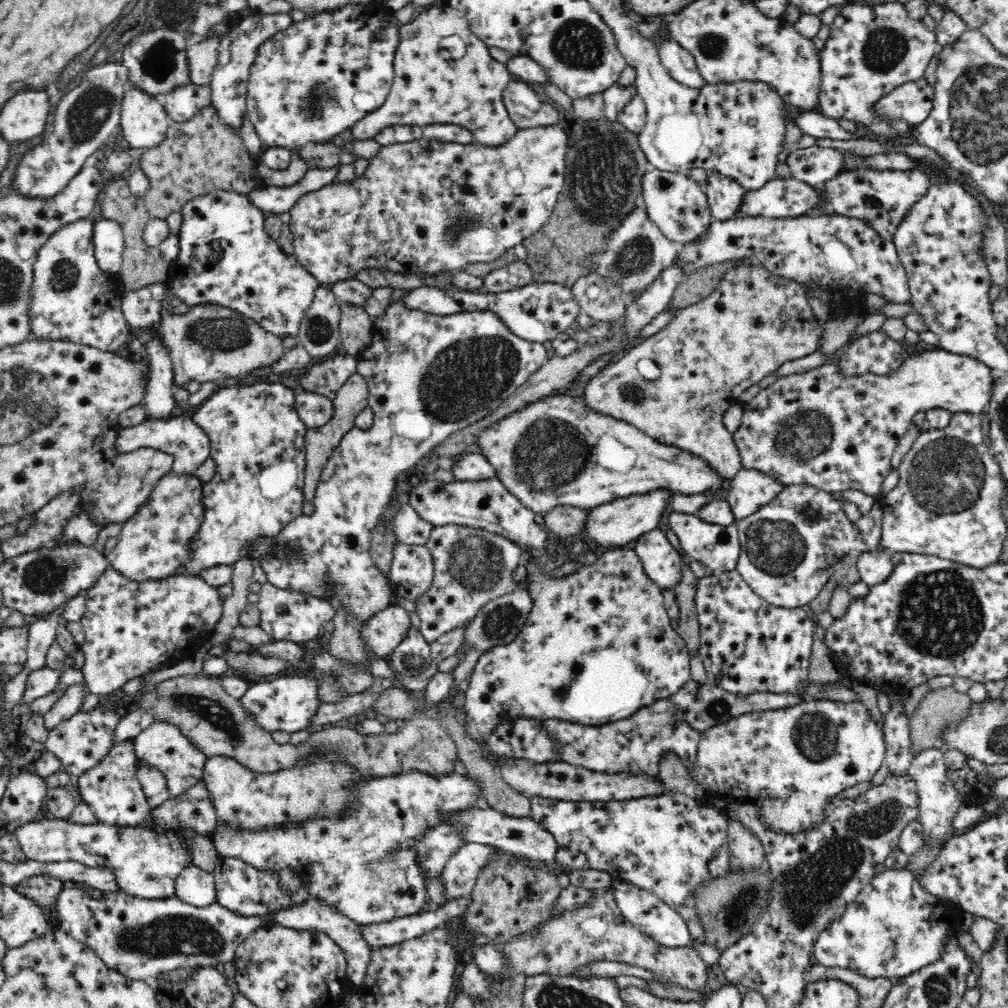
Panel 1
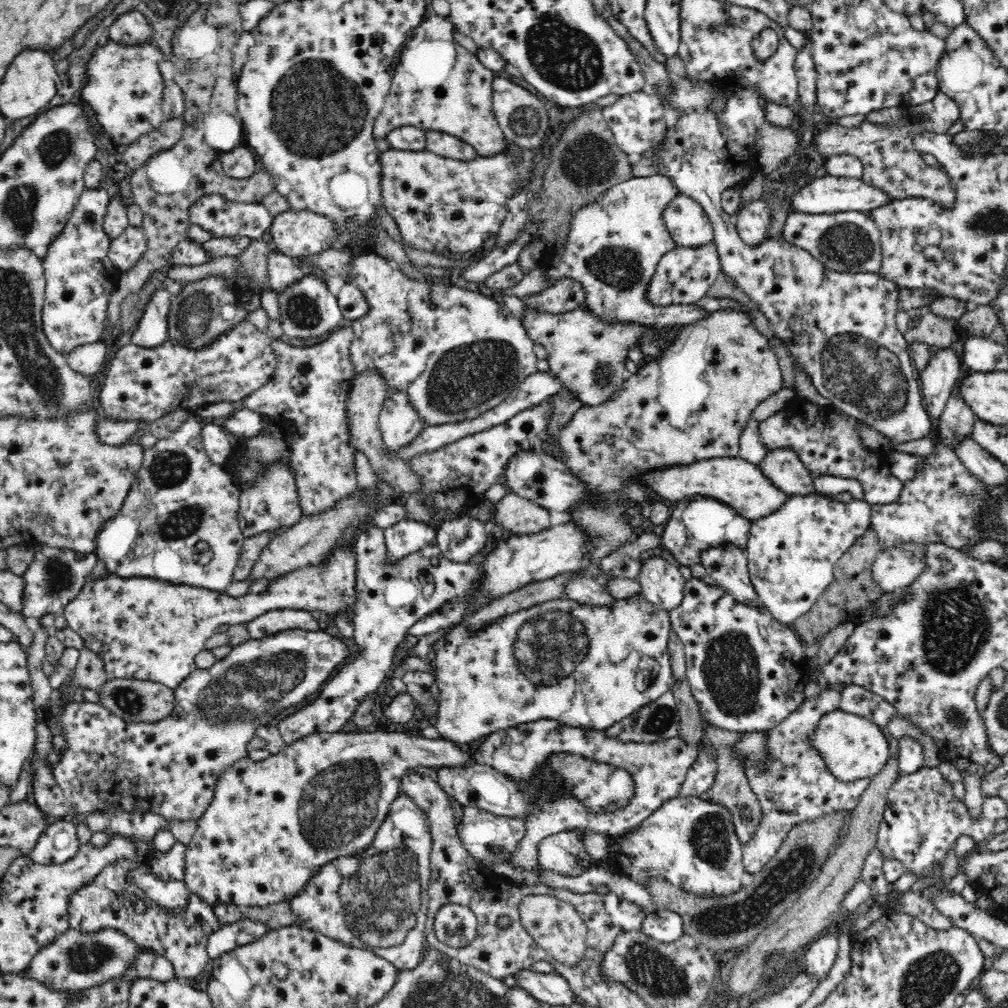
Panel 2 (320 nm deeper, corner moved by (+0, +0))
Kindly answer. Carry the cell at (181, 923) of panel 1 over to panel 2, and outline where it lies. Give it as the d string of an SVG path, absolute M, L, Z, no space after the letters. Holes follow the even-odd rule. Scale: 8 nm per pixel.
M70 928L36 954L21 974L58 993L80 991L112 980L120 972L126 972L126 968L134 962L134 956L143 951L146 950L142 950L132 939L116 930L102 929L83 933Z

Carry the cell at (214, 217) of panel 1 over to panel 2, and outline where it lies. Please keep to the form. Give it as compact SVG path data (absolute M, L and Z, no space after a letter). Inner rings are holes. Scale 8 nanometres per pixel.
M212 193L212 196L203 196L192 205L190 221L212 232L214 237L233 238L247 237L252 241L262 240L266 231L273 224L273 216L262 203L236 203L226 201L223 196Z

